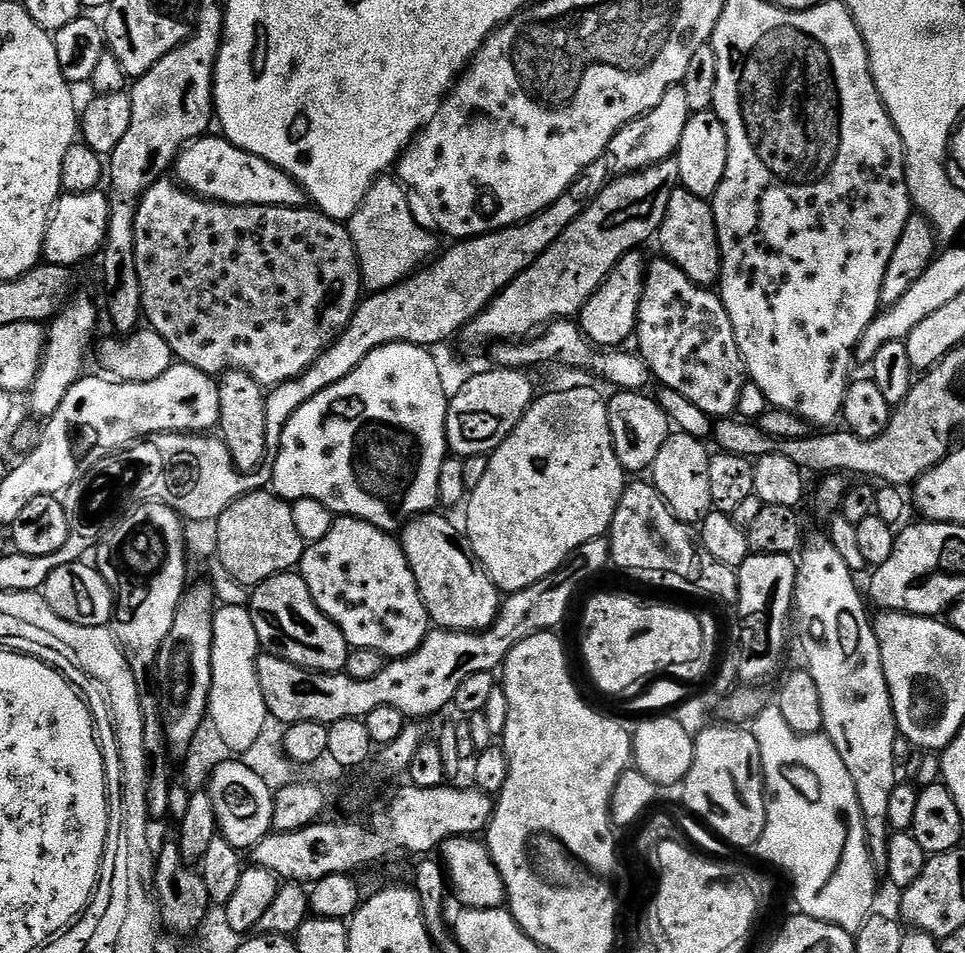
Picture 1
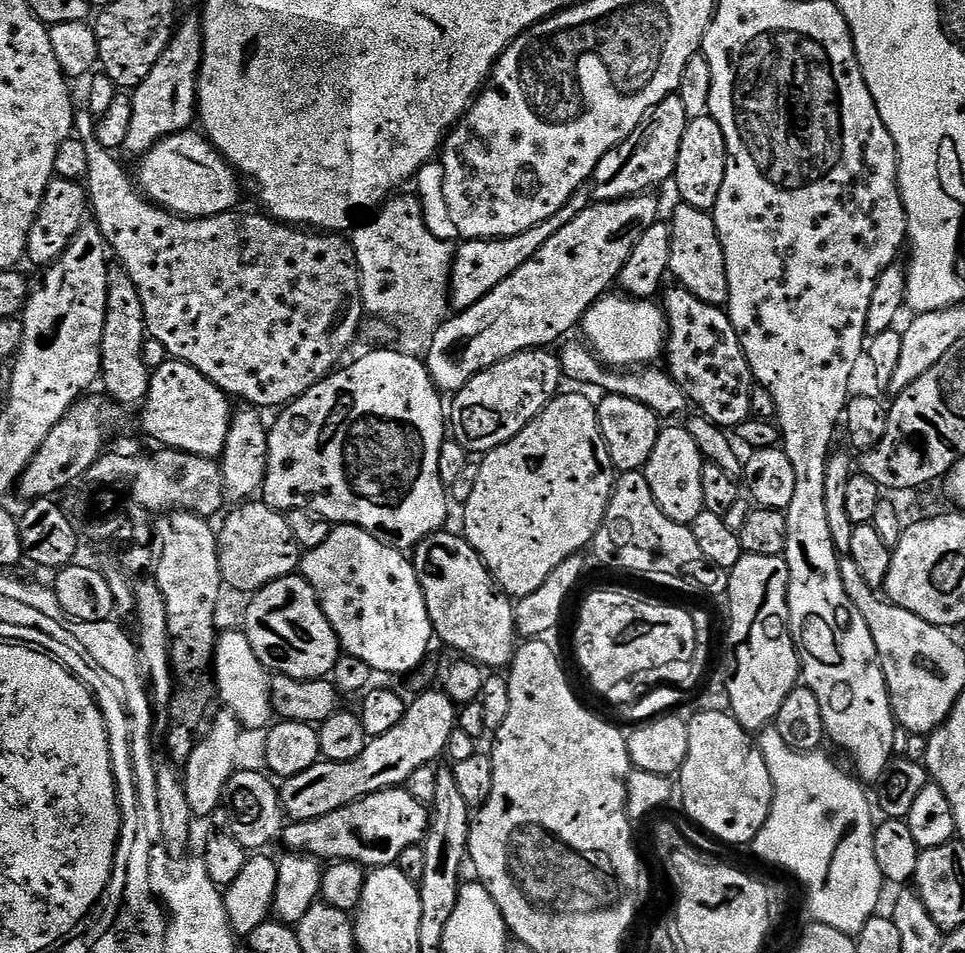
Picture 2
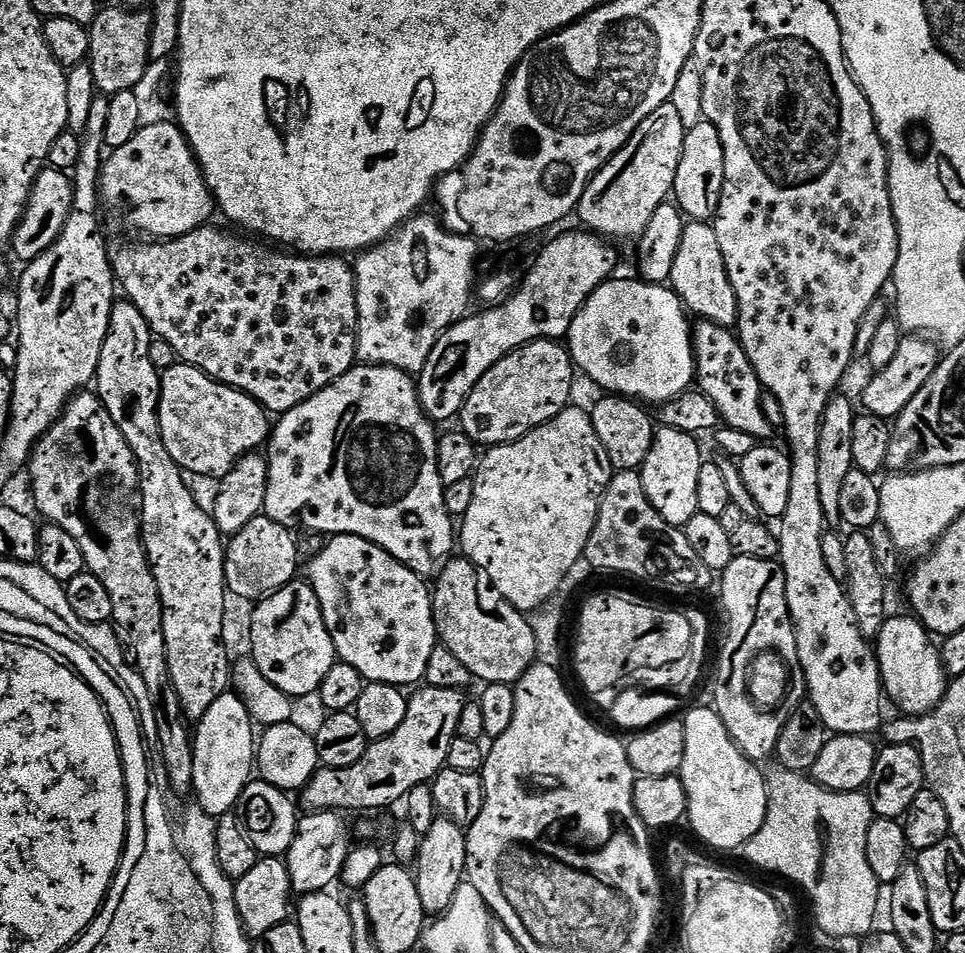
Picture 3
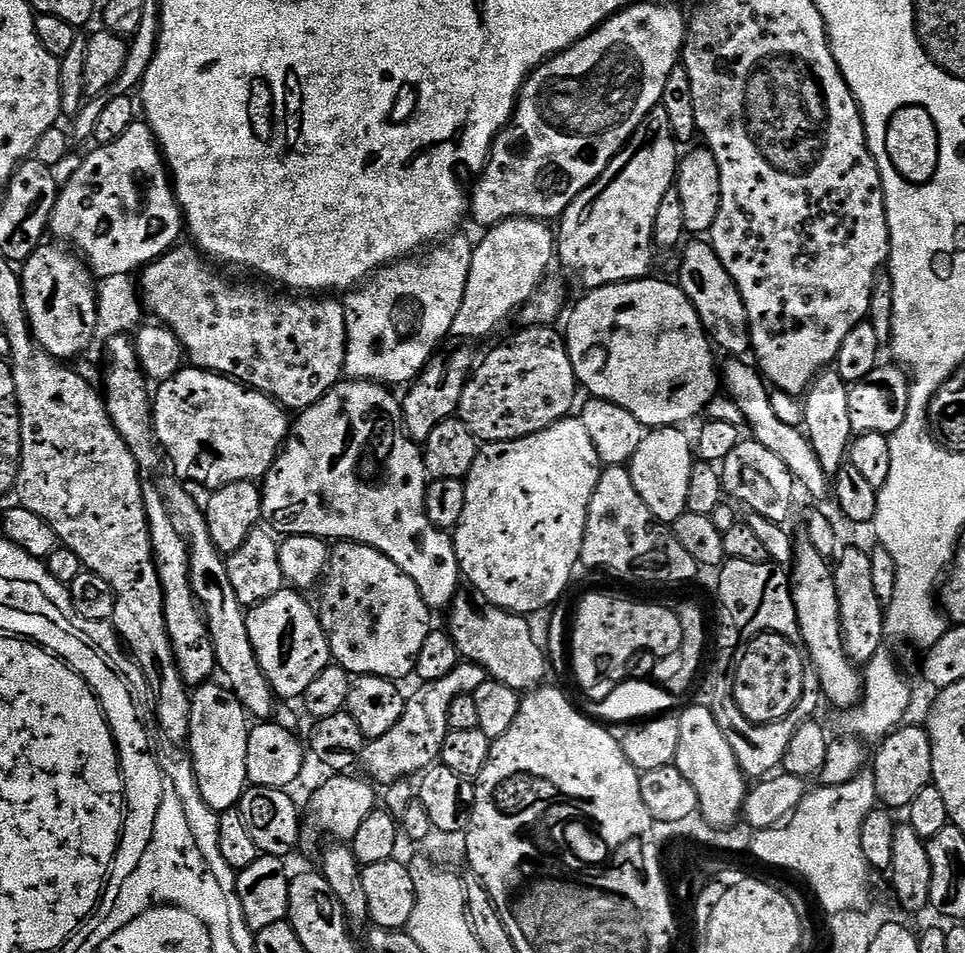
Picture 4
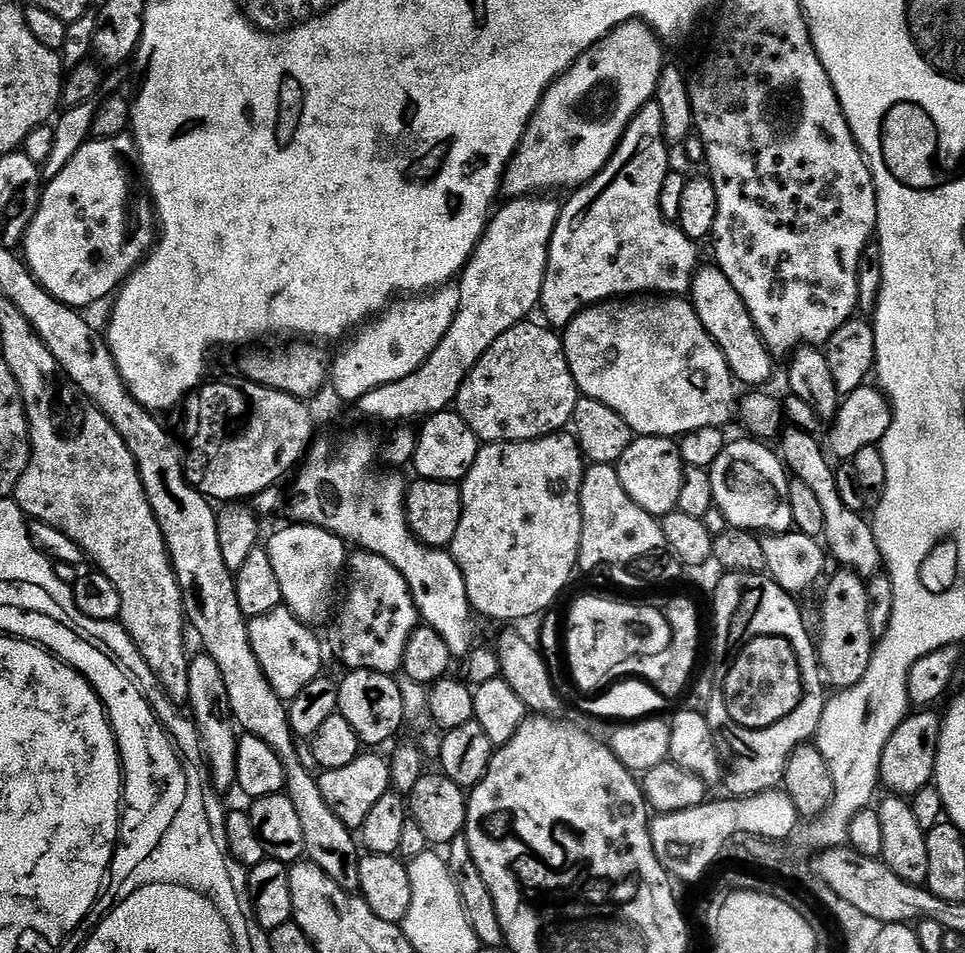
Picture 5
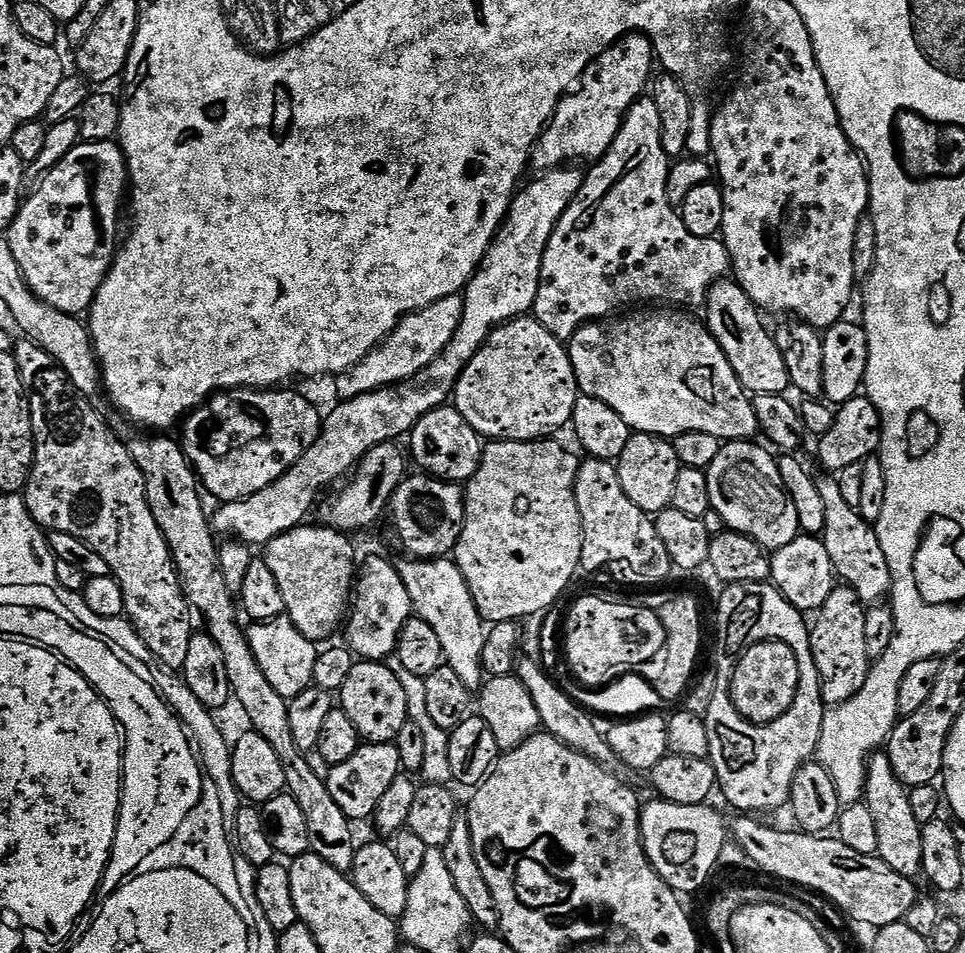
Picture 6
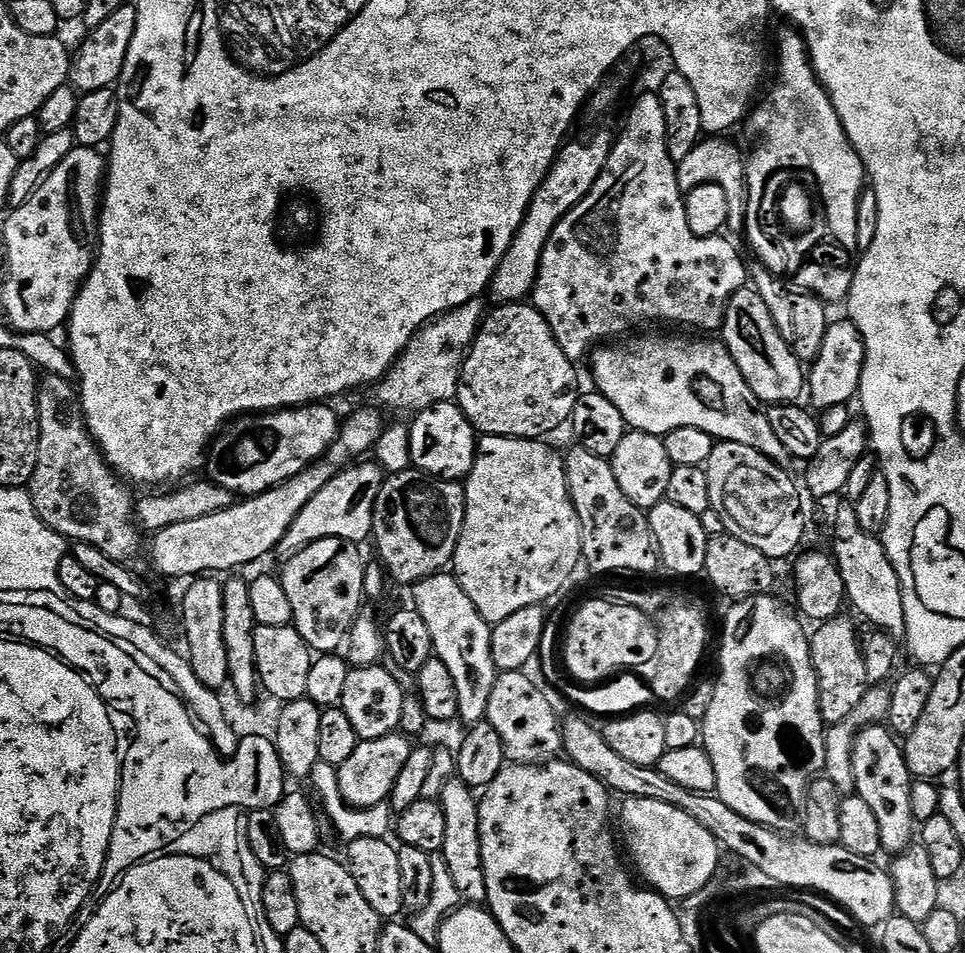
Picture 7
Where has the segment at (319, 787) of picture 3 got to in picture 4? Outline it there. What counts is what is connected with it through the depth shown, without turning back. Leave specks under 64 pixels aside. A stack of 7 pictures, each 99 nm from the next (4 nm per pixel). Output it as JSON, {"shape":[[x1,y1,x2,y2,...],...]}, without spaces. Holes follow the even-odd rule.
{"shape":[[461,662,454,670,450,670,450,674,446,674,446,678,421,683,421,688,405,699,402,718,394,722,394,726,390,726,382,738,365,743,362,768,365,768,363,771,367,779,377,785,382,784,380,786,389,786,427,772,441,759,443,743,450,731,448,719,451,704,459,696,471,696,482,682,489,679,488,673,478,665]]}

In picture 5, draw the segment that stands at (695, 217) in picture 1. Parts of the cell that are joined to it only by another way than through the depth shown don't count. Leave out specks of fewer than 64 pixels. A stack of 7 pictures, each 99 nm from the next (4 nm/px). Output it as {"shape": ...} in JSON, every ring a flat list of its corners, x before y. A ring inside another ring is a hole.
{"shape":[[719,266,711,267,697,267,696,277,692,280,690,289,690,303,696,309,698,318,712,341,722,350,733,377,741,385,744,383,752,384,748,386,764,386,772,376,774,357,764,345,764,339,758,334,750,318,750,310,746,302,742,302,742,294,734,290,730,278,722,274]]}

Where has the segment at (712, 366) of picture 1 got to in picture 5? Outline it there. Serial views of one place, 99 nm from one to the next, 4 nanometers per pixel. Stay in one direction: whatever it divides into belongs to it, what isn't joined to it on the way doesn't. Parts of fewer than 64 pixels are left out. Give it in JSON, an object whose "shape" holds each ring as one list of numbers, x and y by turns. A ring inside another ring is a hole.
{"shape":[[787,428,783,429,778,440,778,443,780,442,779,455,782,457,787,471,795,479,806,482,806,486,810,486,810,490,814,490,814,495,818,497,818,503,822,505,822,518,824,519,822,540,831,559,833,556,840,563,837,565,857,572,865,578,871,578,879,568,880,571,882,568,878,542,872,533,871,523,867,519,863,520,865,517,861,513,850,510,846,506,846,502,842,502,842,497,838,495,834,464,831,464,833,461,826,455,825,445,821,441,820,445,810,433,803,432,800,428]]}

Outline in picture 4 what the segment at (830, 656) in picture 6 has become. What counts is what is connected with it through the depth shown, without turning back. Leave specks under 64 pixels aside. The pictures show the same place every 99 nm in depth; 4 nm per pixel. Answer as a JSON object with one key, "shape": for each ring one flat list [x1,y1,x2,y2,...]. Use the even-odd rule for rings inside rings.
{"shape":[[846,548,835,557,832,577,838,594,840,625,844,635,846,654,853,664,864,666,874,658,877,650,885,647,884,614,886,608,882,600,880,604,880,596,876,593,876,568,872,565,871,558,860,548]]}

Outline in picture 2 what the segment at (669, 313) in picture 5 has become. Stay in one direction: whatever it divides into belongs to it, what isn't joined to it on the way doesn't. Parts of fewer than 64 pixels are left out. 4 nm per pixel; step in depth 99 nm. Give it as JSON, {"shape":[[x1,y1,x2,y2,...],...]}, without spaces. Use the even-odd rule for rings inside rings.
{"shape":[[605,294,592,304,582,321,583,339,609,368,627,370,652,366,666,352,664,309,652,300,637,300,627,294]]}

